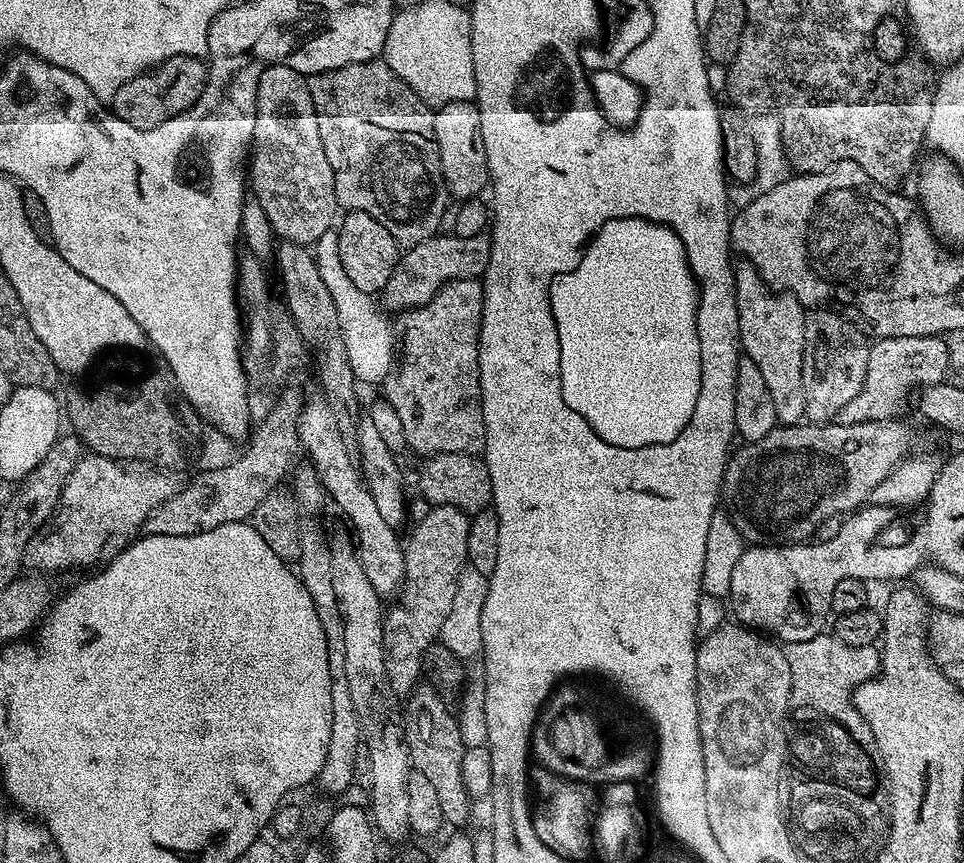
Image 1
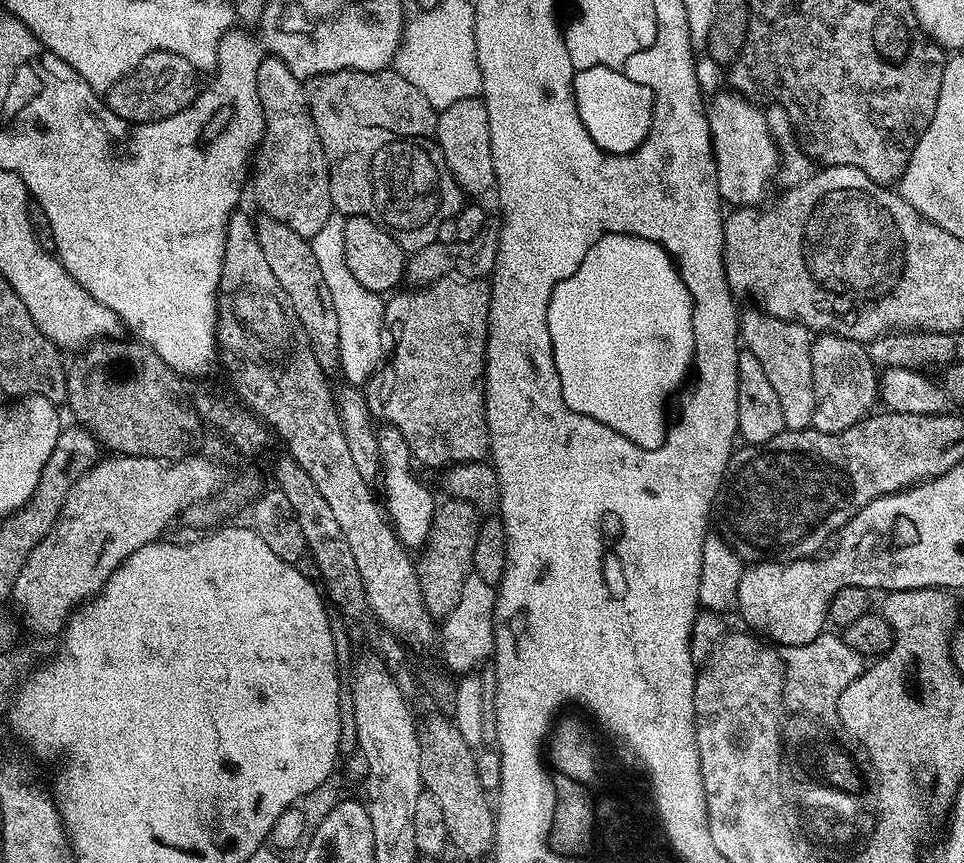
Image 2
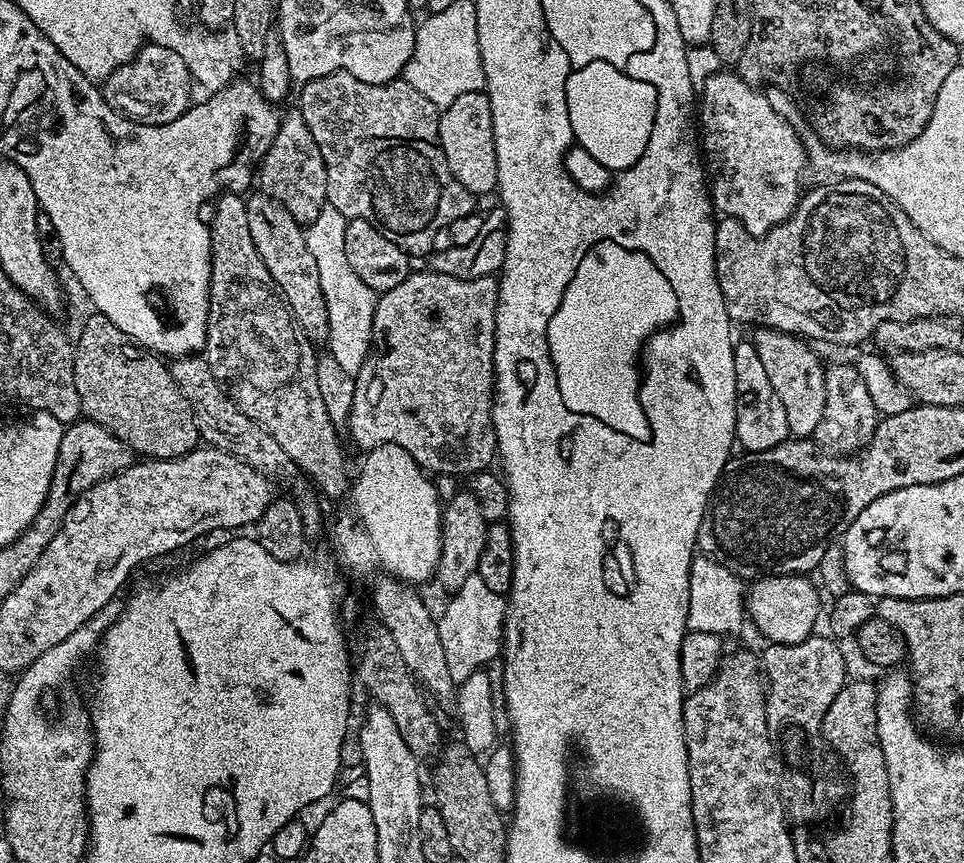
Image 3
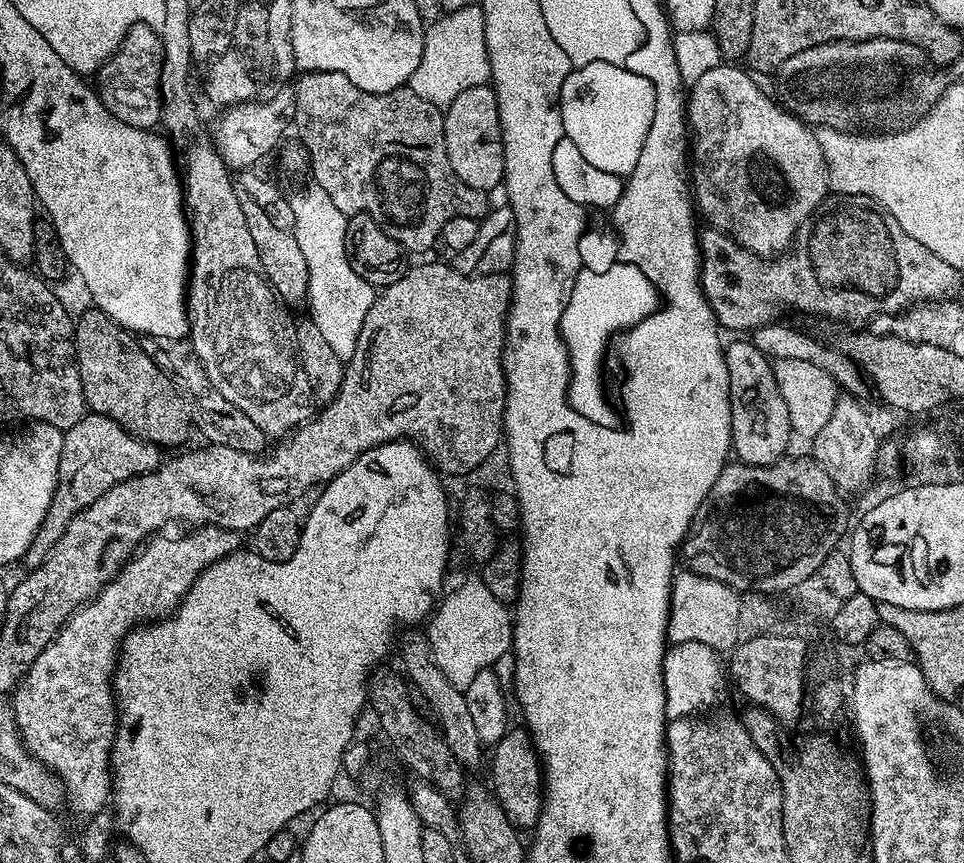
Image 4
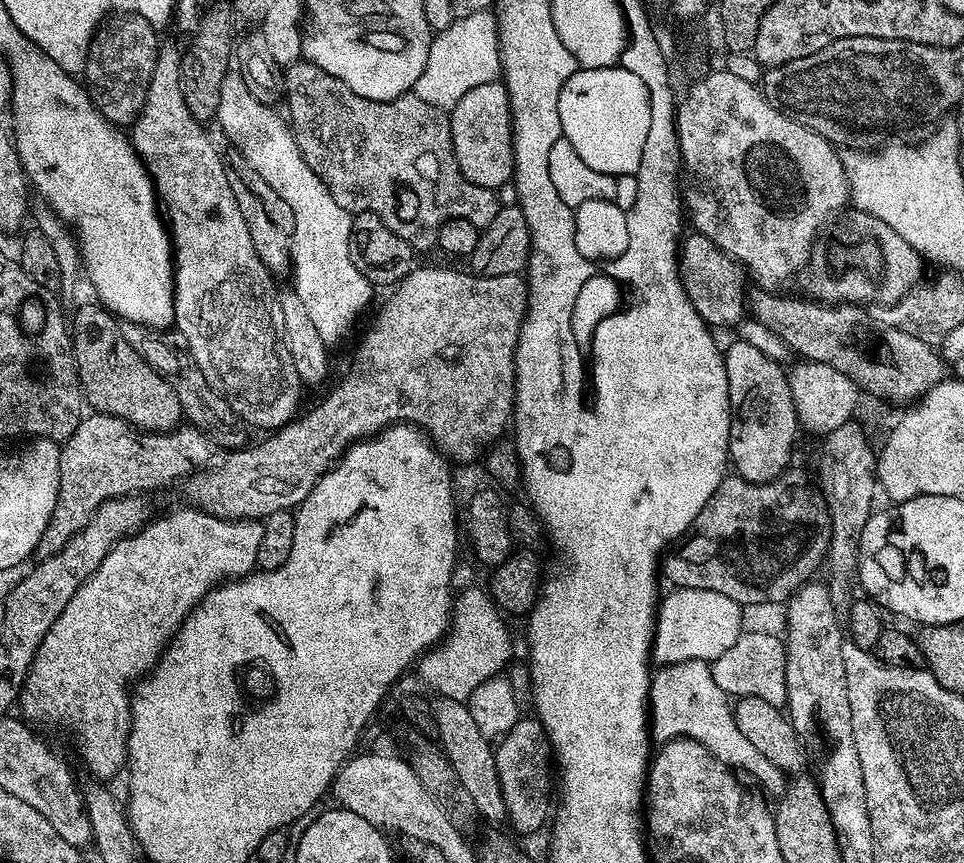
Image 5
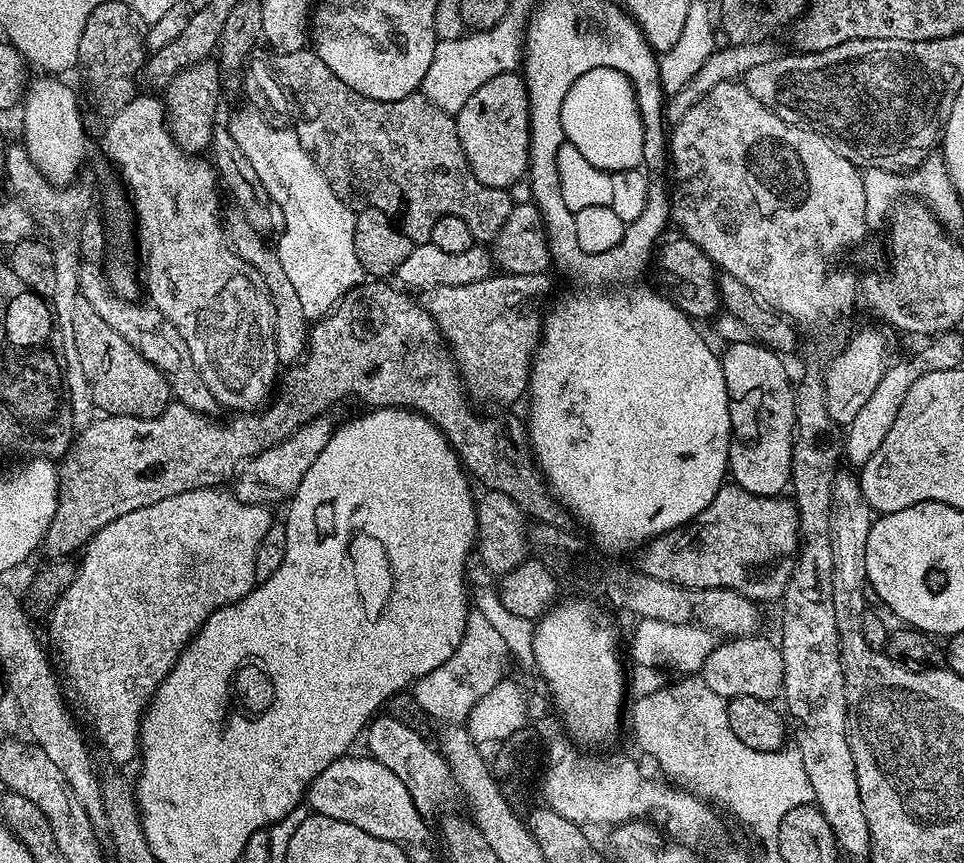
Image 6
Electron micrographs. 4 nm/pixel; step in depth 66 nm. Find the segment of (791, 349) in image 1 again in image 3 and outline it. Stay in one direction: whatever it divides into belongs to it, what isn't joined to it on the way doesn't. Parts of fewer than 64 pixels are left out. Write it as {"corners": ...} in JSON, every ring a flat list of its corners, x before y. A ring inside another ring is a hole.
{"corners":[[757,327,750,343,758,350,758,358,766,369,766,375,774,385,774,391,786,409,786,426,796,438,808,438,822,422,822,410,826,406,825,365,816,361,809,345,803,339,779,332,773,328],[808,347,808,348,807,348]]}

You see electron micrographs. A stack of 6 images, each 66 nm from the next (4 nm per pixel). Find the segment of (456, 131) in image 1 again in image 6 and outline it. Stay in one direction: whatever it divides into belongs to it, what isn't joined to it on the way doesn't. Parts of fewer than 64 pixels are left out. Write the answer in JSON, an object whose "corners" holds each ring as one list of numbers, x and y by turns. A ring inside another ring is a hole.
{"corners":[[516,72,498,74,498,78,490,78,483,86,478,86,474,94,466,101,466,106,454,114,458,142,462,142,462,150,466,154,466,162,478,178,486,186,511,189,512,184,525,179,528,171,528,147,530,146,530,128,528,126,528,87,524,84,523,75]]}

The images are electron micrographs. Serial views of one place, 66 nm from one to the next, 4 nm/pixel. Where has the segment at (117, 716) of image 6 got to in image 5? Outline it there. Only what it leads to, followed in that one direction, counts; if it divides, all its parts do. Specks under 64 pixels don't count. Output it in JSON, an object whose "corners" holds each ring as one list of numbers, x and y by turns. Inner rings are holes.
{"corners":[[187,507,176,508,169,516,160,516,157,520,149,519,143,528,109,550,94,574,66,602,54,626,42,638,32,668,24,677,23,715,29,721,49,720,73,732,76,748,89,774,100,782,108,782,119,772,121,775,128,759,128,732,132,729,130,685,156,667,168,641,208,592,221,582,247,576,257,567,258,542,262,542,264,529,261,521,223,520,203,508]]}

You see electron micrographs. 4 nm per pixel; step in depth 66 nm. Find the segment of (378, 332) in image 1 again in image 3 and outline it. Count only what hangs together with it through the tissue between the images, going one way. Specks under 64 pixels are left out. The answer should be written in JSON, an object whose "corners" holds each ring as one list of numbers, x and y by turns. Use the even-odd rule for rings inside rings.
{"corners":[[326,206,307,225,304,237,314,262,318,262,318,279,322,282,322,294,326,298,328,315,327,351,340,363,342,370,355,374,373,351,374,310,378,293,354,270,350,270,350,261,346,259,346,226,348,220,338,210],[372,348,372,349,371,349]]}

